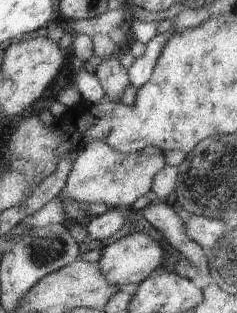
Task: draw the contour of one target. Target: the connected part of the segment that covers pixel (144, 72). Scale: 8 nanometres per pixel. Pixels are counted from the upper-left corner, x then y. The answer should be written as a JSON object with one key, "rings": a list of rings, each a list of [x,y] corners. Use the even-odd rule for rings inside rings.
{"rings":[[[170,28],[166,32],[161,32],[154,38],[147,42],[146,51],[139,58],[135,58],[134,63],[127,68],[127,75],[130,84],[136,88],[143,87],[150,77],[152,76],[152,71],[154,70],[154,65],[161,54],[164,44],[168,41],[171,34],[175,34],[177,29]]]}

